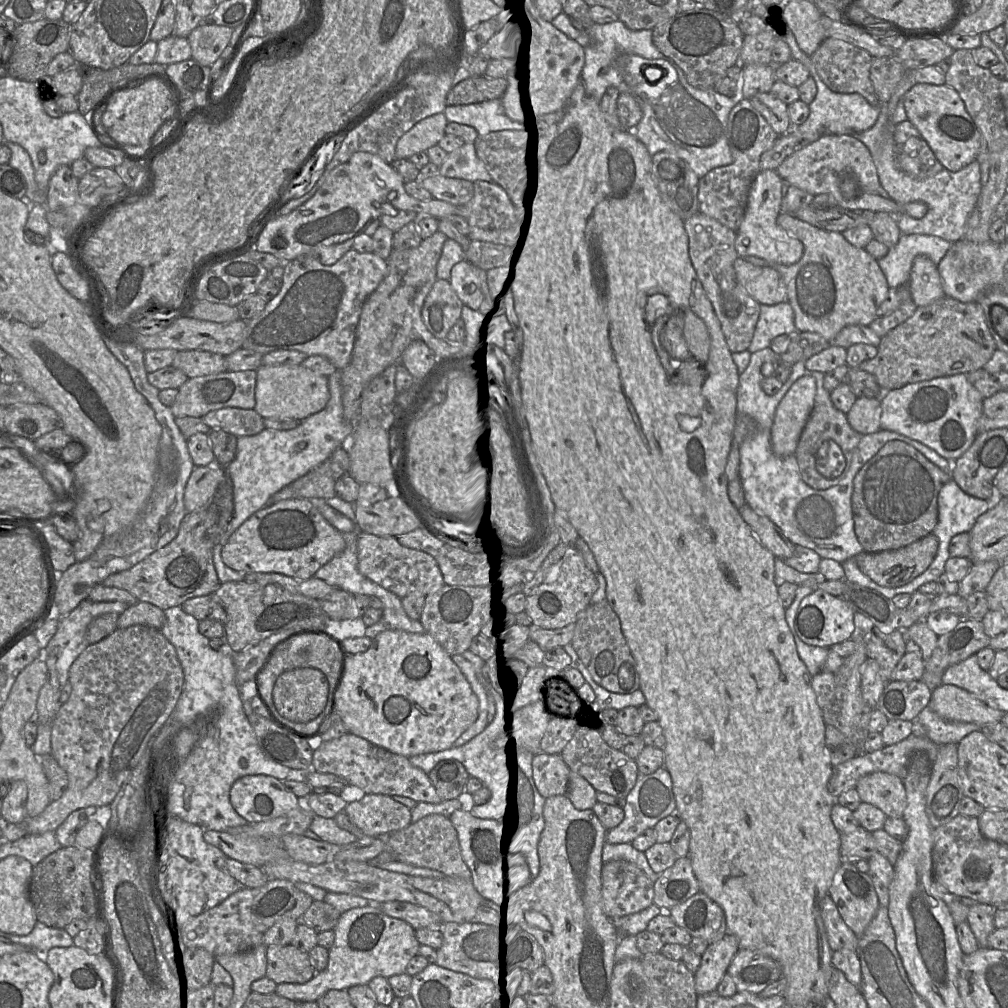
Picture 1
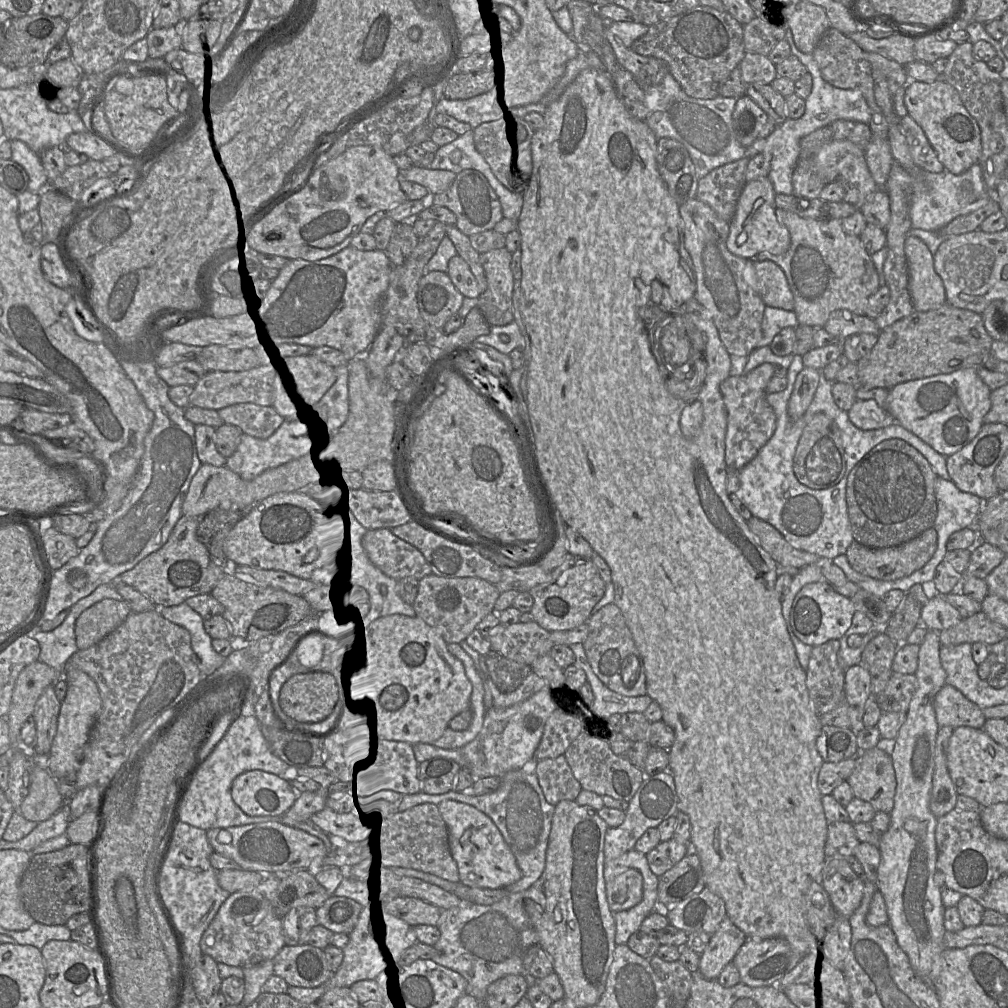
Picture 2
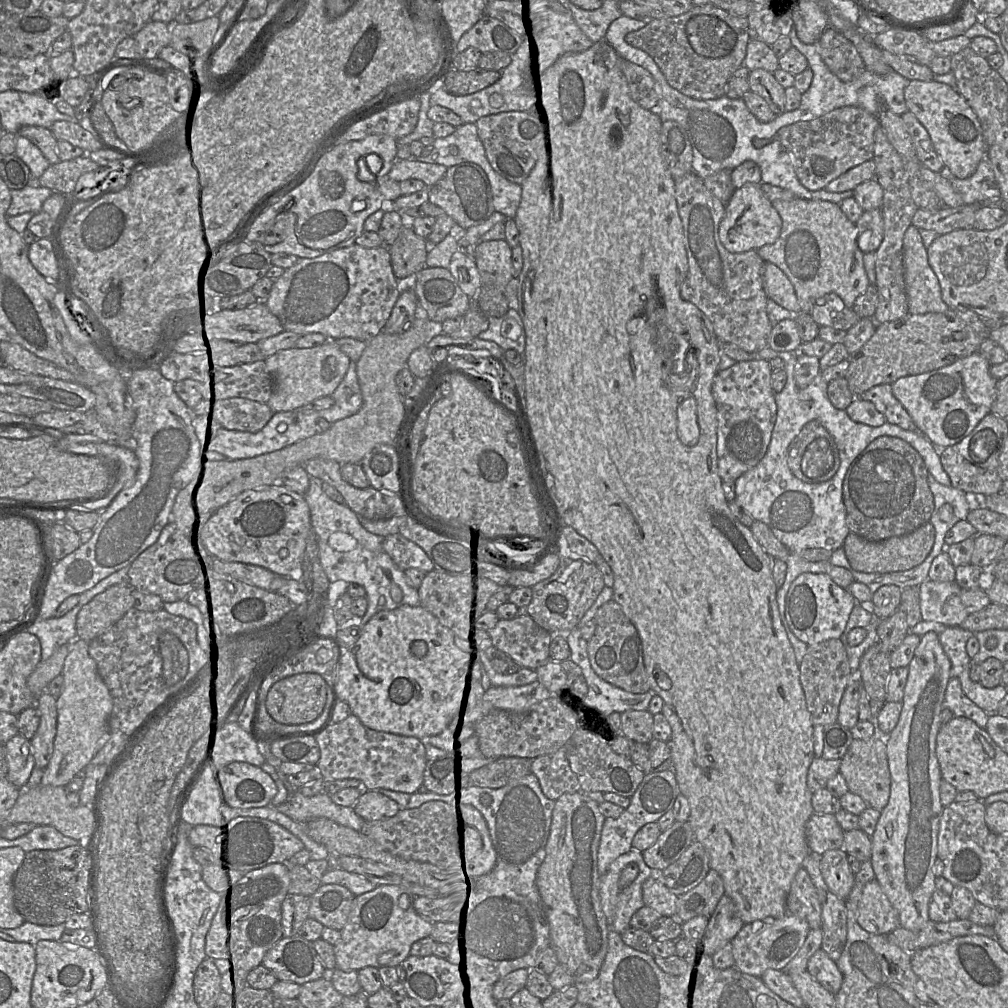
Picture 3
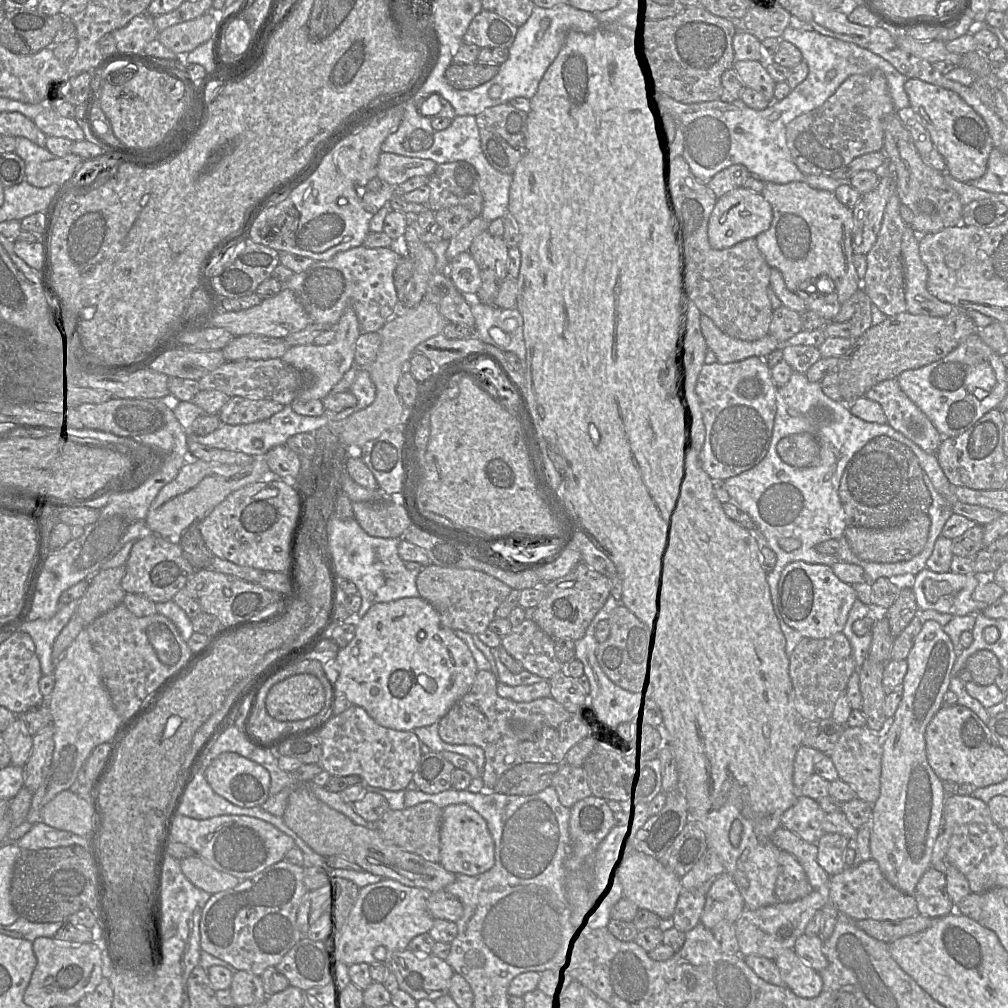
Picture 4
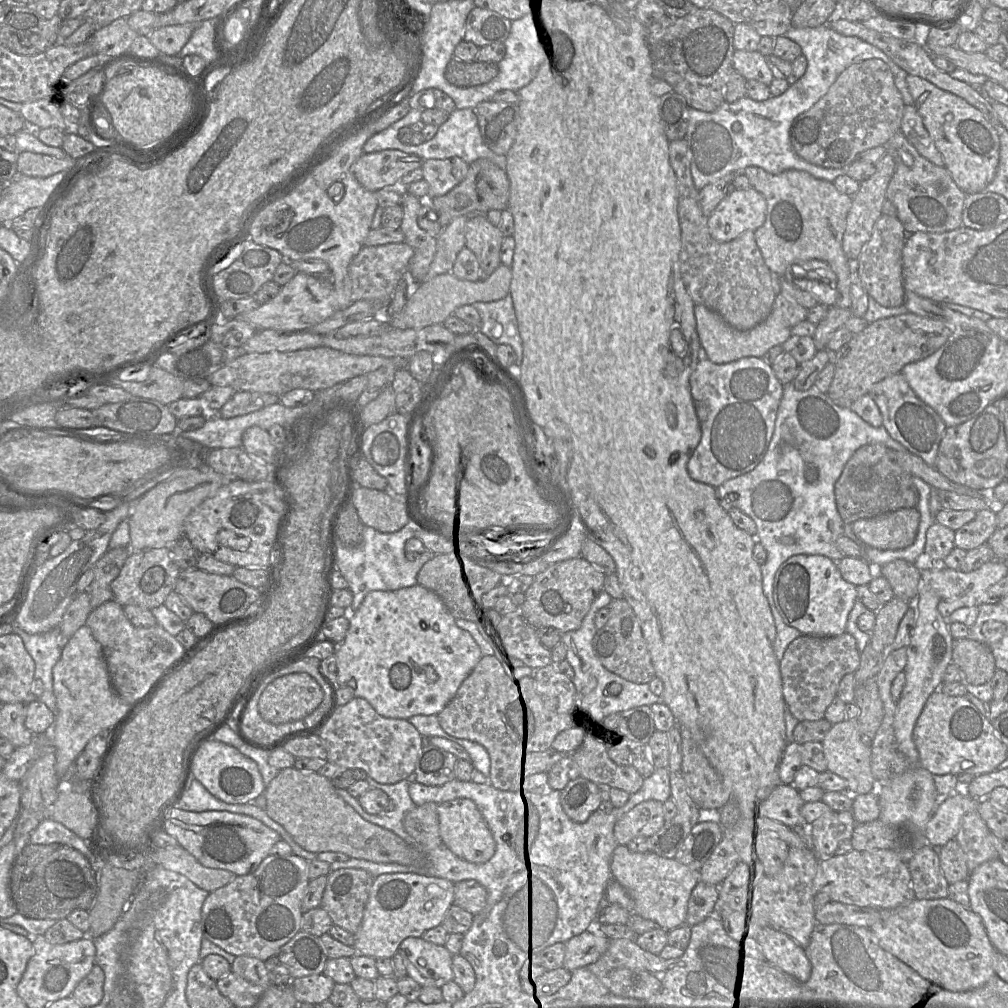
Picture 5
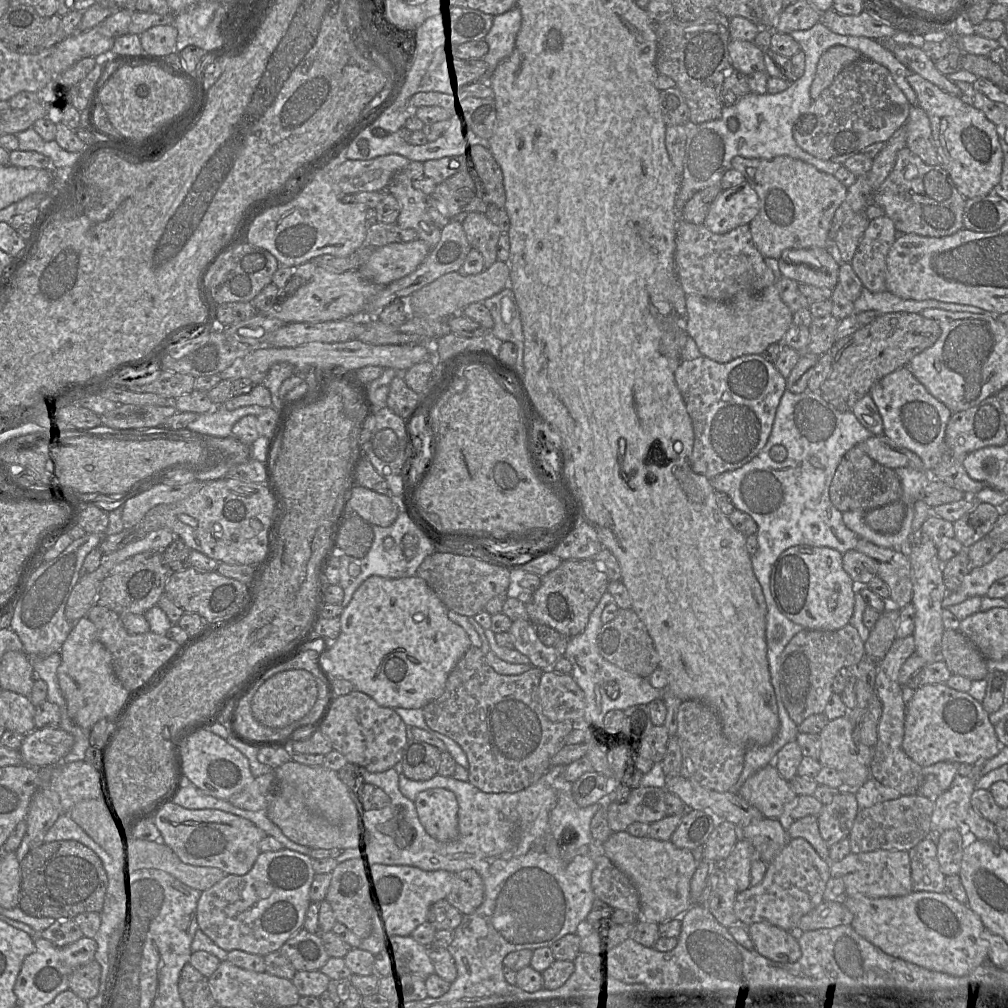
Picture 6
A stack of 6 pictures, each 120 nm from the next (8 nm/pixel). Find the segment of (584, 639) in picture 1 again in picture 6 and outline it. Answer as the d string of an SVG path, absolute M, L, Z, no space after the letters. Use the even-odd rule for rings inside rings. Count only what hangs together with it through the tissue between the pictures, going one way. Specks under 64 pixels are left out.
M619 609L617 616L606 624L602 624L596 638L599 654L615 666L649 679L659 667L659 656L654 642L645 624L632 609Z

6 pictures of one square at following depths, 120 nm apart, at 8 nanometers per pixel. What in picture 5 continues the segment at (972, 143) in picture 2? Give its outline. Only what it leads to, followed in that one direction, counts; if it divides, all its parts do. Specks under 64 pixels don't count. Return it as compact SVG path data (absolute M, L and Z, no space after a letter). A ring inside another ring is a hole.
M908 74L906 83L914 106L956 185L966 195L985 191L995 176L999 162L1000 142L996 129L982 112L963 98L918 76Z

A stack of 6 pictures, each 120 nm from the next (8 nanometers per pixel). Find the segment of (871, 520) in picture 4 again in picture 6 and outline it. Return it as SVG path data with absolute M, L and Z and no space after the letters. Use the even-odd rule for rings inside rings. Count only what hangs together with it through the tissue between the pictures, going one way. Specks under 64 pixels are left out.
M858 446L851 448L843 455L829 488L830 500L840 512L854 510L869 512L901 502L901 496L901 482L895 470L876 462Z

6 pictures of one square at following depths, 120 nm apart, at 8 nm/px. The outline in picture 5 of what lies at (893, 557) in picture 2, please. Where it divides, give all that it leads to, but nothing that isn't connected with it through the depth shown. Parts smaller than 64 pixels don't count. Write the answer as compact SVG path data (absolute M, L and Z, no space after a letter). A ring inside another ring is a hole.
M904 508L857 520L852 524L852 529L863 546L900 550L915 542L919 523L920 512L915 508Z

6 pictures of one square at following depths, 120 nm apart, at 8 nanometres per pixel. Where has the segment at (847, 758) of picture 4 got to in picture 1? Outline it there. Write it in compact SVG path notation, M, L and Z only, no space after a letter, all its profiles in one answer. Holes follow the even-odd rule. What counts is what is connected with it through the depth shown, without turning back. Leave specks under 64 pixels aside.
M874 772L862 777L855 789L861 801L872 804L891 818L903 818L907 796L903 779L885 772Z

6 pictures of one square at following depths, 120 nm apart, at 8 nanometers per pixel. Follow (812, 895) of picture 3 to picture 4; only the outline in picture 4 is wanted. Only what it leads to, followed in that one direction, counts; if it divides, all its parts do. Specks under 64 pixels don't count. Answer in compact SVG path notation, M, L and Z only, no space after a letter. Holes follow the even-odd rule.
M786 851L779 856L779 874L775 895L779 903L792 903L803 899L812 892L805 871L797 859Z

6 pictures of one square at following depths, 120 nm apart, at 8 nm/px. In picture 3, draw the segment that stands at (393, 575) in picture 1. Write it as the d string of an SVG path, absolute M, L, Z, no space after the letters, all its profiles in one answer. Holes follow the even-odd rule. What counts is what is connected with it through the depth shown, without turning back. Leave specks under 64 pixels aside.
M400 533L384 537L382 547L398 568L403 571L408 568L418 568L424 572L430 572L434 569L426 552Z

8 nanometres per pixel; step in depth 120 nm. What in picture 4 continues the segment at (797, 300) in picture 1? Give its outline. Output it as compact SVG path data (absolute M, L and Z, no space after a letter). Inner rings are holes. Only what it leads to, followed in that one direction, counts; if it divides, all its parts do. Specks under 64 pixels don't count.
M764 182L764 187L763 187L761 194L763 195L764 199L766 201L768 201L768 203L771 205L772 211L773 211L773 220L772 220L772 223L770 225L770 228L767 231L759 234L756 237L757 247L760 251L760 253L764 256L767 264L771 268L778 269L781 272L783 279L784 279L784 282L786 284L786 287L791 292L794 292L797 294L797 291L799 289L804 289L805 283L802 283L804 281L809 282L812 280L820 280L815 285L810 285L806 289L804 289L808 293L813 293L813 294L820 293L821 290L818 291L815 289L812 291L810 289L812 288L812 286L819 287L819 284L826 283L825 280L822 280L822 279L824 279L823 277L828 276L833 281L833 284L836 288L836 292L838 295L838 301L840 302L840 304L847 301L862 286L862 280L858 277L856 268L855 268L854 263L853 263L853 257L854 257L854 252L853 252L853 248L852 248L853 210L846 207L842 203L840 203L837 200L834 192L814 189L804 182L790 182L787 184L776 184L776 183L772 183L772 182Z

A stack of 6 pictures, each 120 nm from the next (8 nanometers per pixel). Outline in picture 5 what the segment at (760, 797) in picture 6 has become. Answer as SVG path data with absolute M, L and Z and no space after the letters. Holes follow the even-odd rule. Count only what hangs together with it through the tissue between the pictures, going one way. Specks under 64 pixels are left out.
M781 783L759 800L758 811L794 829L807 824L801 814L804 803L798 789L793 785Z

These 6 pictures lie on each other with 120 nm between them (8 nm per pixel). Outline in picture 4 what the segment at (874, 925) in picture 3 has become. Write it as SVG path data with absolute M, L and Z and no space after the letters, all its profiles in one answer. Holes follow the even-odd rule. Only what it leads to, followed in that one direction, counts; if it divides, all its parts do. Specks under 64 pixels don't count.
M869 859L856 867L847 867L841 873L830 876L829 903L840 913L853 920L901 920L919 914L914 895L908 895L894 887L883 875L878 863Z

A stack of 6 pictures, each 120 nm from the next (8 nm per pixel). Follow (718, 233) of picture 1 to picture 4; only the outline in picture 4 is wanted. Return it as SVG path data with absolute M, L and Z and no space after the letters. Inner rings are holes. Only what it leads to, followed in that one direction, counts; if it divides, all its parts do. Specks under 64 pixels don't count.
M684 156L671 160L670 169L680 218L683 293L704 318L712 320L727 335L746 341L761 339L769 334L774 310L767 294L771 267L760 253L756 238L723 250L713 249L708 239L708 224L718 198L693 175Z

